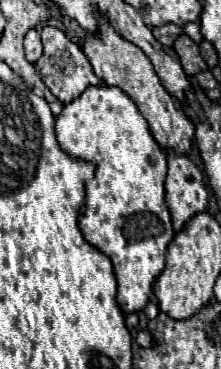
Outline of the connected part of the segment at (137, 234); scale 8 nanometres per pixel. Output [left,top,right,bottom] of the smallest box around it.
[55,85,175,313]

